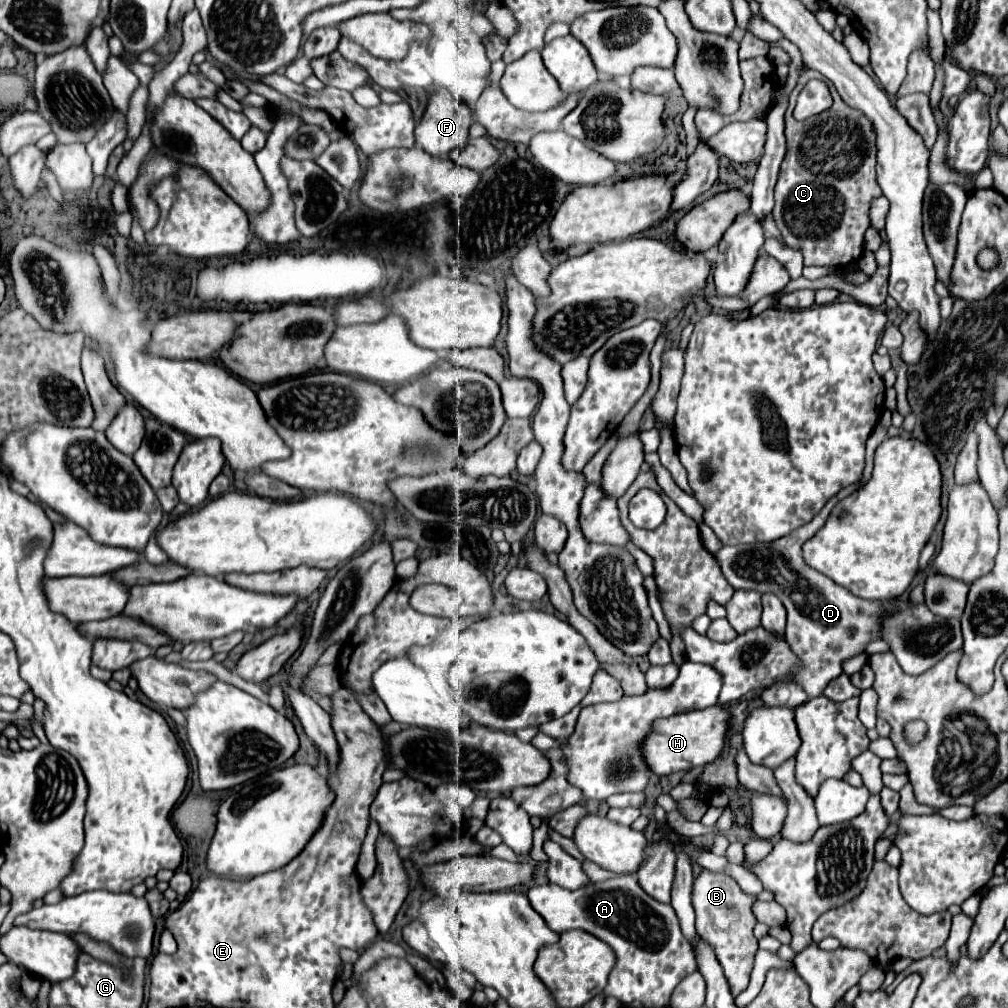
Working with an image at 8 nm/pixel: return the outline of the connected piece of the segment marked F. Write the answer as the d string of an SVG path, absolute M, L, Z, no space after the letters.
M446 89L436 91L428 101L422 121L416 125L416 131L414 131L416 145L434 157L448 157L454 149L464 147L464 143L468 139L470 123L472 123L472 111L466 103L462 103L460 99L454 99L450 95L450 91L446 91Z

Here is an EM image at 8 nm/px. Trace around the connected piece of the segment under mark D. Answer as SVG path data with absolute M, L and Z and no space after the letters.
M880 424L874 428L874 431L866 441L865 468L860 481L840 490L810 523L772 543L754 543L754 545L736 545L736 547L728 545L716 553L722 573L726 575L726 579L734 589L758 591L762 595L774 593L784 603L788 611L786 643L790 645L792 653L800 659L800 667L796 669L794 675L790 675L788 679L776 679L776 683L786 683L786 681L796 683L808 693L808 697L822 695L828 681L842 673L842 661L862 653L870 641L878 639L878 635L874 635L874 615L876 615L876 605L880 601L872 603L850 595L848 589L836 585L826 575L820 575L818 571L808 567L802 559L802 543L810 539L824 525L830 511L840 499L849 496L861 484L869 481L876 447L886 437L886 430Z

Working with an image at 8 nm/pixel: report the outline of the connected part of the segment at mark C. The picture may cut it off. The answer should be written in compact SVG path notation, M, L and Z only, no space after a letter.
M804 71L796 83L796 87L790 93L790 107L786 111L786 157L780 165L780 177L774 189L774 211L772 217L786 241L788 247L798 249L804 255L804 265L832 265L832 267L846 267L850 263L856 263L864 251L864 233L870 227L870 207L872 201L882 197L882 189L876 181L876 131L872 121L858 109L848 107L842 103L842 97L838 95L836 87L822 79L832 93L832 107L822 111L820 115L814 115L806 121L796 121L792 117L792 109L796 105L796 97L800 89L810 79L822 79L816 71Z

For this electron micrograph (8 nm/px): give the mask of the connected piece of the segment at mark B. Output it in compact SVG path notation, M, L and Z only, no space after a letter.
M702 871L694 879L694 911L698 935L702 935L702 939L714 949L734 997L738 997L748 987L750 971L758 951L758 939L752 933L756 925L756 917L752 915L754 901L754 897L742 893L738 883L724 873Z

